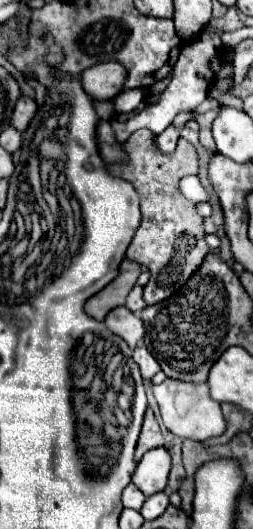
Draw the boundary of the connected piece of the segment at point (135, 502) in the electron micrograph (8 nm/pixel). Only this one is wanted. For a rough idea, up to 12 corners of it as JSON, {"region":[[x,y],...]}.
{"region":[[134,484],[122,492],[122,504],[138,510],[144,496]]}

